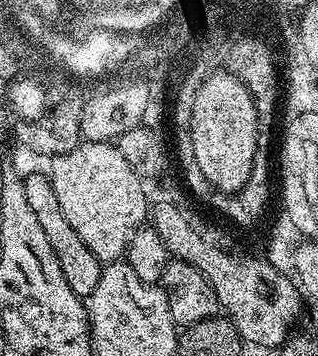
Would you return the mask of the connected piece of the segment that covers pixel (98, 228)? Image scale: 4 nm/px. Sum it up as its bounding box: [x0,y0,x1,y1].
[48,143,147,264]

